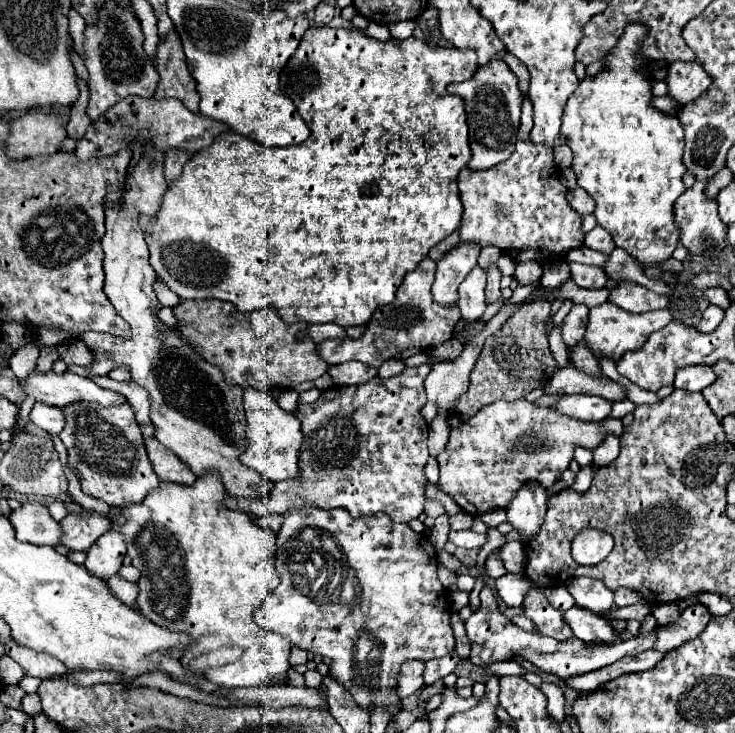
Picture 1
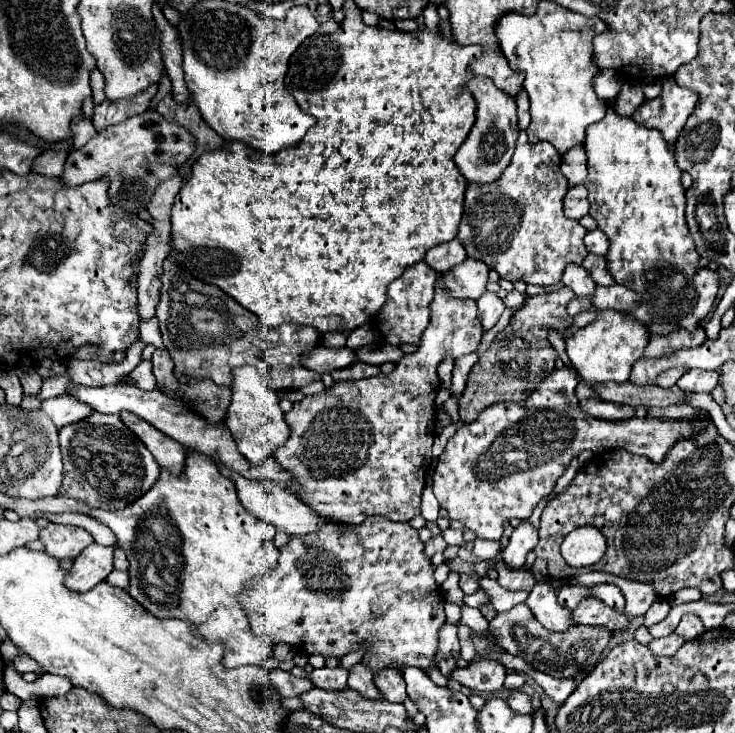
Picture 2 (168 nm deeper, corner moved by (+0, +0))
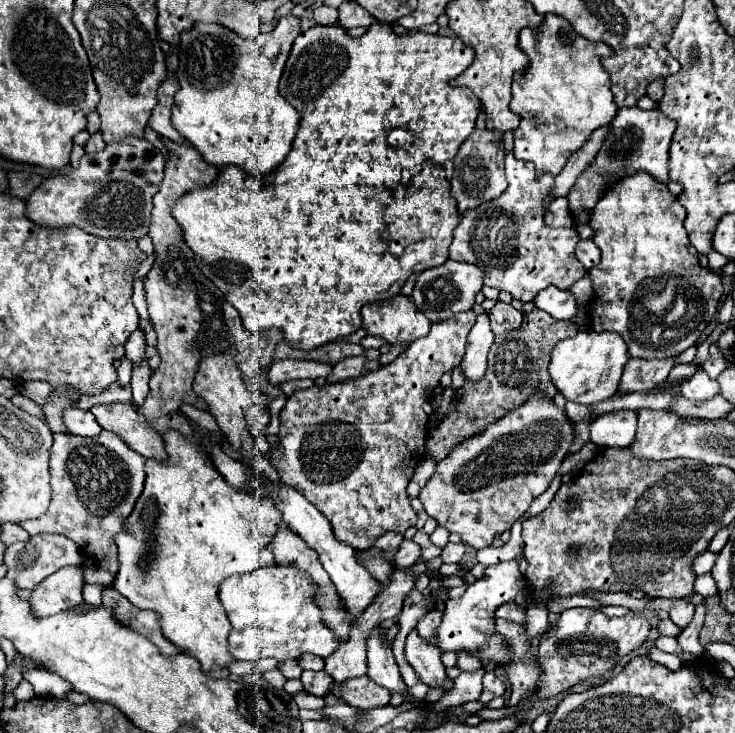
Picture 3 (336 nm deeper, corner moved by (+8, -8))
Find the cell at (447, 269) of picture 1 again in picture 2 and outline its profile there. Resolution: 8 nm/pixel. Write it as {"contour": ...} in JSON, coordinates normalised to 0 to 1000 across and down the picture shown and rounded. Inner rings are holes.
{"contour":[[[595,396],[592,407],[586,412],[586,442],[581,445],[578,456],[573,458],[573,469],[567,475],[567,480],[562,483],[551,483],[537,505],[532,510],[513,510],[507,516],[494,516],[494,518],[483,518],[483,521],[456,521],[450,529],[439,532],[431,540],[415,540],[410,548],[404,548],[399,554],[399,559],[393,559],[388,565],[390,578],[396,581],[396,598],[390,600],[388,608],[382,608],[380,614],[374,614],[374,628],[385,636],[385,641],[390,641],[396,647],[396,652],[401,652],[401,660],[407,663],[407,674],[401,674],[415,690],[420,690],[434,707],[450,707],[459,712],[469,712],[469,715],[491,715],[499,704],[507,701],[518,701],[529,709],[537,712],[556,712],[562,704],[570,701],[570,690],[573,690],[573,671],[578,666],[578,649],[581,649],[581,638],[586,633],[586,608],[589,608],[589,592],[592,592],[592,540],[597,532],[597,513],[595,513],[595,497],[605,488],[624,488],[633,486],[644,477],[649,477],[652,467],[657,458],[657,445],[652,445],[652,434],[649,434],[649,415],[646,409],[627,409],[627,407],[614,407],[614,401],[608,401],[605,396]]]}

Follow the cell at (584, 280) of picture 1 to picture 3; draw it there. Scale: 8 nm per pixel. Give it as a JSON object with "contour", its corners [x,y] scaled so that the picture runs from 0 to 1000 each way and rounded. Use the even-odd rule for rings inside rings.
{"contour":[[[755,390],[736,396],[725,412],[733,423],[750,428],[755,437],[780,437],[785,428],[782,404],[771,396],[761,396]]]}

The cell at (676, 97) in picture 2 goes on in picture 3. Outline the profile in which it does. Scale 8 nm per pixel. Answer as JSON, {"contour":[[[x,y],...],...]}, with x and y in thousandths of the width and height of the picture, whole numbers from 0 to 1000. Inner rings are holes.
{"contour":[[[845,147],[837,164],[829,169],[829,180],[820,188],[820,196],[801,224],[801,229],[785,243],[780,256],[771,265],[777,295],[782,306],[799,306],[804,297],[804,286],[810,276],[823,265],[826,256],[839,251],[845,243],[856,243],[867,235],[886,237],[894,248],[910,248],[910,199],[913,186],[918,180],[918,166],[905,161],[897,147],[872,150],[872,147]]]}

